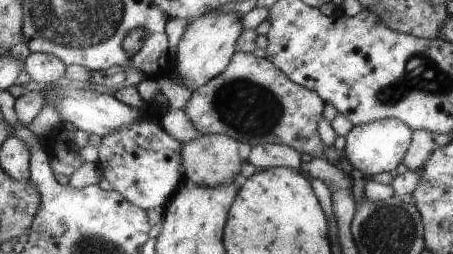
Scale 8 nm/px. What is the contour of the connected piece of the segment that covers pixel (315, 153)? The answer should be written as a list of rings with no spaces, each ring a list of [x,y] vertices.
[[[237,52],[226,71],[193,90],[183,109],[201,134],[224,134],[244,143],[248,148],[260,144],[286,144],[300,153],[308,153],[314,158],[324,156],[338,165],[338,161],[346,156],[345,150],[339,151],[333,145],[326,145],[318,133],[318,125],[326,109],[324,105],[326,102],[317,91],[293,82],[267,57],[258,58],[252,53]]]

